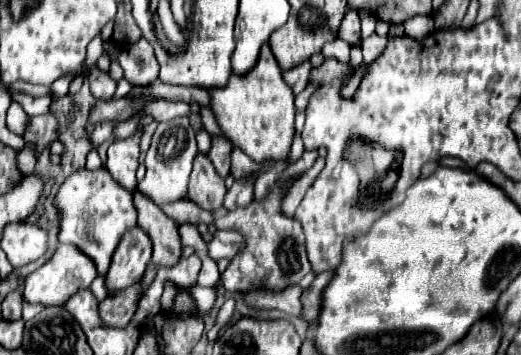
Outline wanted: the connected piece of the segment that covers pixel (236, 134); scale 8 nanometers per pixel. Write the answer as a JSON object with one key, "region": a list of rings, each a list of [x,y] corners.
{"region":[[[263,44],[257,64],[243,76],[233,74],[223,88],[207,90],[211,96],[211,110],[217,118],[219,128],[231,140],[233,146],[241,148],[251,160],[281,160],[291,148],[295,134],[295,104],[293,92],[281,76],[281,68],[269,48]]]}

